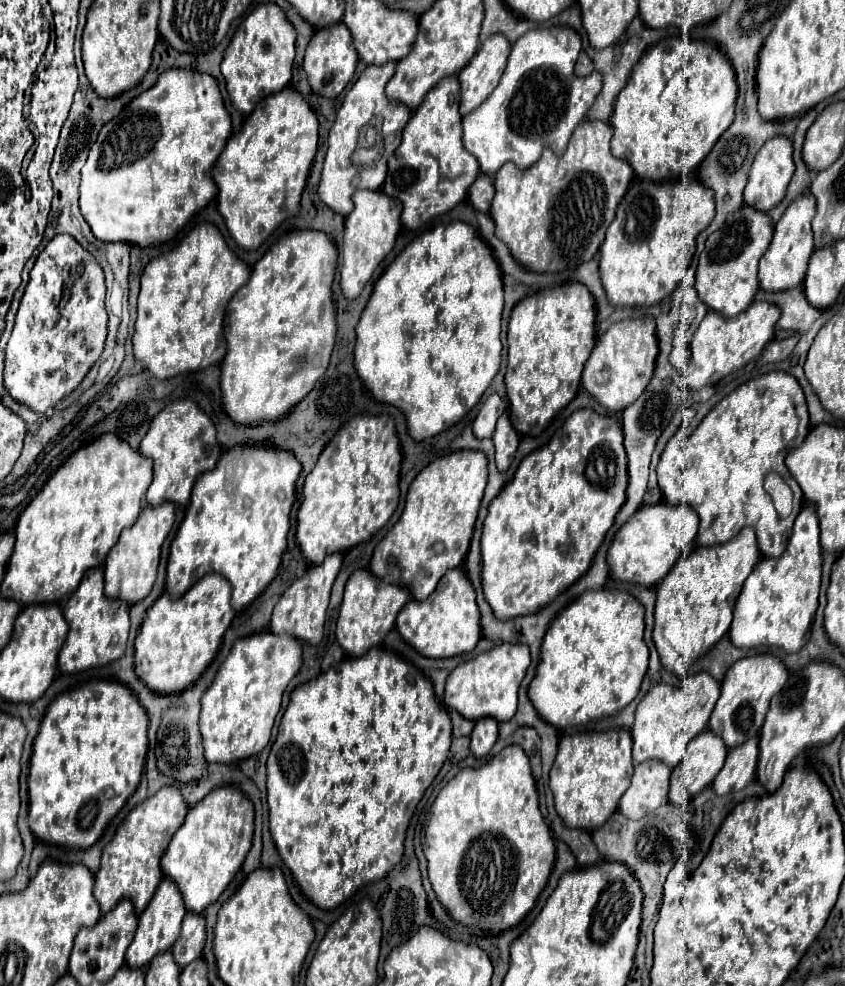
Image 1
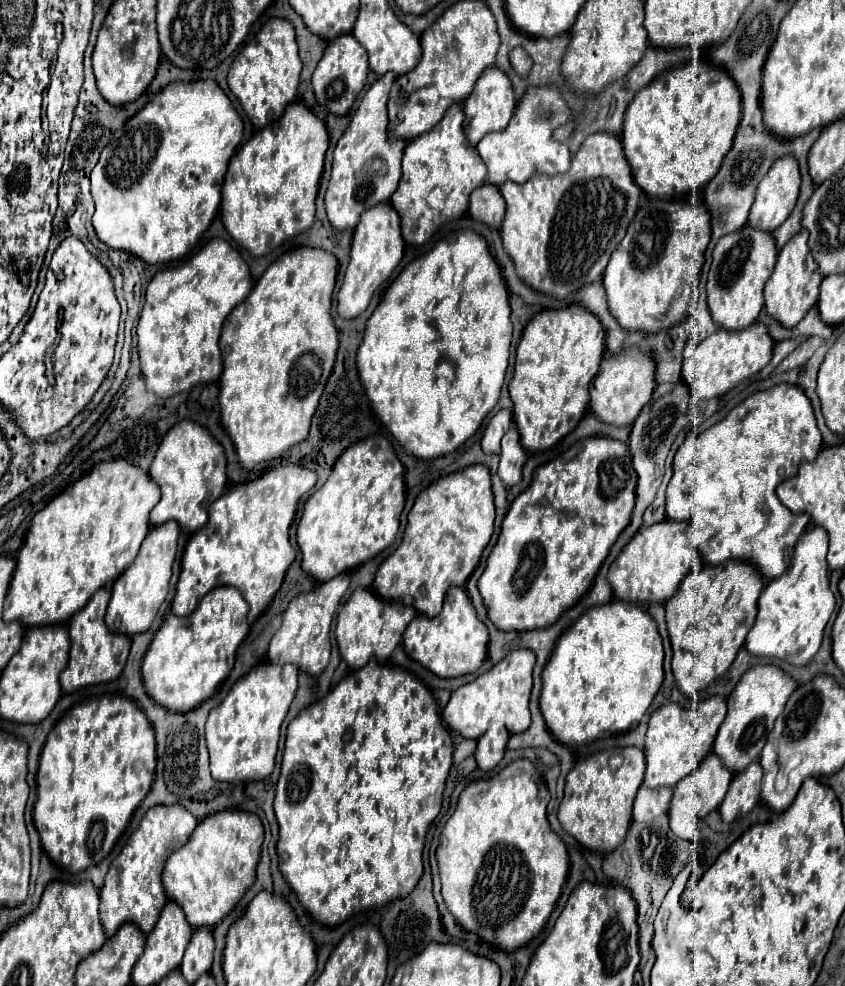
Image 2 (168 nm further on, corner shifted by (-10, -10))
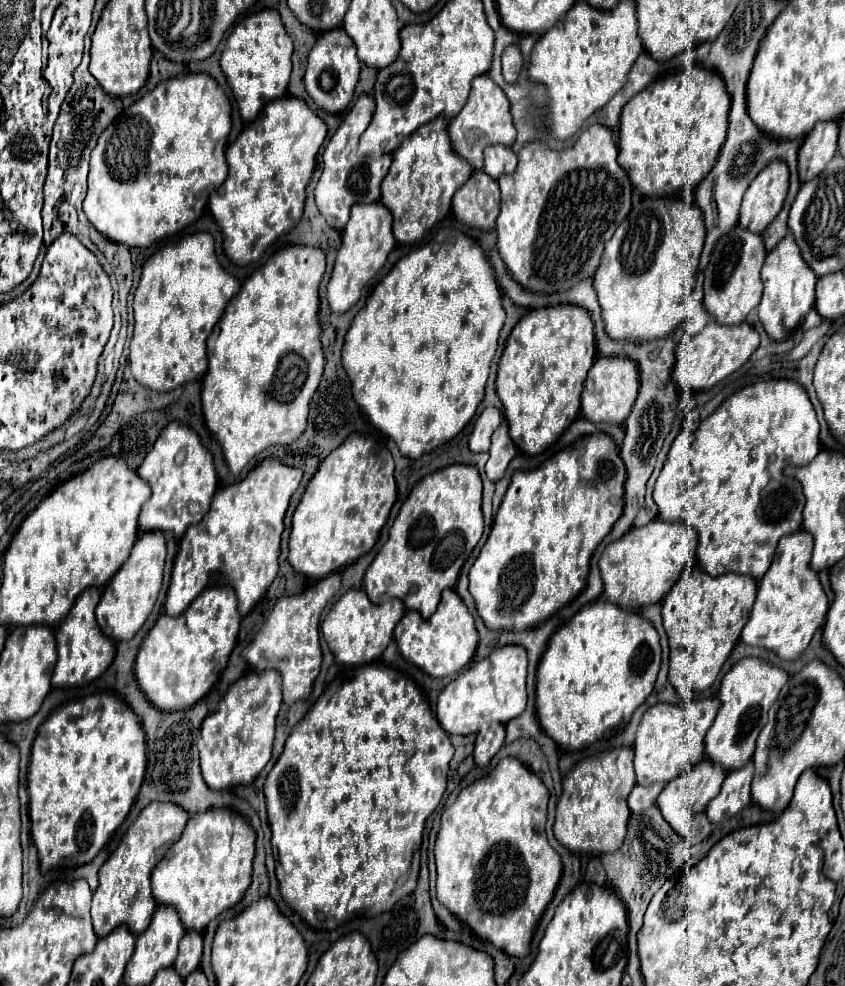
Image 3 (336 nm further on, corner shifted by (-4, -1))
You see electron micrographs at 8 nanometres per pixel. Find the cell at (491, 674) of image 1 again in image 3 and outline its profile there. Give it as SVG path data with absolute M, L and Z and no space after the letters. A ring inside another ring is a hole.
M503 646L493 650L487 658L473 664L467 672L461 672L437 700L437 720L447 734L469 736L477 734L483 726L493 722L507 724L525 710L527 702L527 650L523 646Z

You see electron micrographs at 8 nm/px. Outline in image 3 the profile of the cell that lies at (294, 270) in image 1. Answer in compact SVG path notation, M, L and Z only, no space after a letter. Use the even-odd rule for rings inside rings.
M289 246L281 252L277 252L275 256L271 256L259 270L255 270L241 286L239 294L231 298L231 302L227 304L221 320L215 324L211 336L207 338L207 358L209 358L209 368L207 374L203 378L203 388L201 388L201 404L203 404L203 416L205 416L205 424L207 428L215 434L225 464L229 466L231 474L239 474L259 452L263 452L269 446L277 446L277 444L291 444L293 440L297 440L297 436L303 434L305 424L307 424L307 414L309 414L309 402L321 382L323 376L323 366L325 366L325 356L321 350L321 326L319 326L319 282L323 278L325 272L325 254L319 248L311 248L311 246Z

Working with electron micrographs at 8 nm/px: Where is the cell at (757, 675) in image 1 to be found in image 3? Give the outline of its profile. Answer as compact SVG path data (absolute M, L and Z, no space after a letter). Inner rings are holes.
M743 658L723 676L717 694L721 702L719 714L705 738L707 742L705 750L713 762L721 762L721 766L725 766L725 770L729 772L745 766L745 762L751 760L755 750L755 740L761 728L765 726L767 712L775 702L775 698L779 696L781 688L787 684L787 680L789 674L785 670L771 666L759 658Z

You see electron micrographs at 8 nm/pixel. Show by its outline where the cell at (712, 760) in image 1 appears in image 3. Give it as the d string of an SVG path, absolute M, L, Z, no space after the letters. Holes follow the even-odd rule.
M701 760L697 766L693 766L693 770L687 770L685 774L677 776L675 780L671 780L663 792L657 798L657 806L663 814L663 818L671 824L671 828L675 832L679 832L681 836L689 838L693 834L693 818L705 810L707 802L711 798L717 796L717 790L721 790L721 782L725 780L725 770L723 766L711 762L711 760Z

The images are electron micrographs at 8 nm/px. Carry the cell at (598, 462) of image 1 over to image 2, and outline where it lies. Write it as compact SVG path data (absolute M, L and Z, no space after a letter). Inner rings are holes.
M599 435L577 441L569 451L535 469L531 485L511 503L497 545L479 579L479 591L495 627L517 633L549 627L589 591L611 545L629 525L635 505L635 485L637 473L631 465L627 445Z

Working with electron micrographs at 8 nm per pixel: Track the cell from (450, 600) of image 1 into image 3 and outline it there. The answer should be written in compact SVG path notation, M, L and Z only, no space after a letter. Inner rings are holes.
M447 588L441 594L441 602L429 620L423 620L413 610L405 612L405 616L395 628L395 642L407 662L421 668L433 678L441 678L461 672L471 662L477 648L477 630L467 606L461 602L453 588Z

